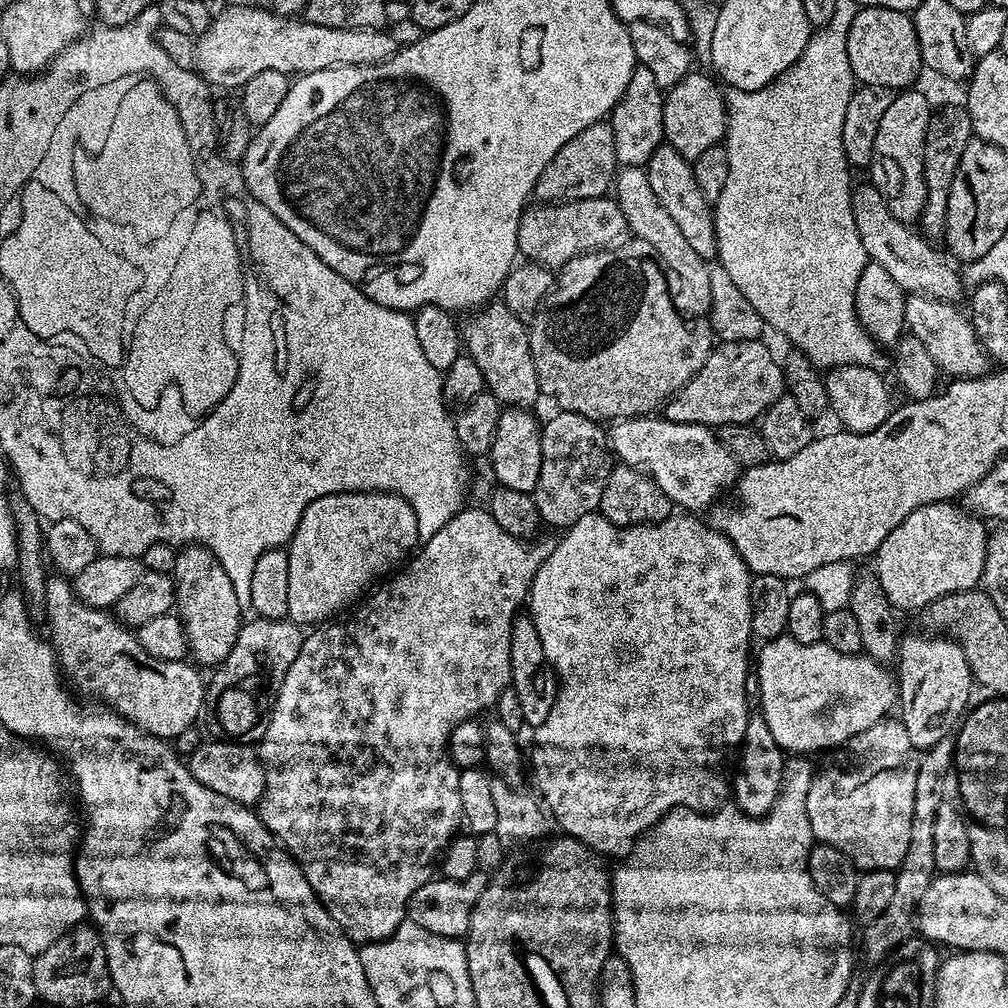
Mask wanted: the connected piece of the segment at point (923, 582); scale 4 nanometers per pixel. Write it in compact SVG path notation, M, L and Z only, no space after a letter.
M940 501L917 508L894 530L890 530L890 534L886 534L886 542L878 546L878 550L874 553L874 561L876 560L874 571L893 609L900 612L902 610L918 612L930 602L945 597L946 594L973 591L981 583L989 538L988 529L986 530L983 525L985 523L978 516L956 506L947 501Z

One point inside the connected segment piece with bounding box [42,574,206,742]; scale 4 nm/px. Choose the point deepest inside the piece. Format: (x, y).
(97, 654)

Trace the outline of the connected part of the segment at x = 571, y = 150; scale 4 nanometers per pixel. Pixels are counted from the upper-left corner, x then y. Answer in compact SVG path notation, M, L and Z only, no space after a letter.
M611 123L591 124L586 126L586 130L582 130L582 134L574 134L574 138L570 138L570 142L566 142L566 146L562 146L562 150L554 154L554 158L550 158L550 166L546 166L546 170L542 170L538 178L534 196L540 202L598 198L613 187L617 171Z

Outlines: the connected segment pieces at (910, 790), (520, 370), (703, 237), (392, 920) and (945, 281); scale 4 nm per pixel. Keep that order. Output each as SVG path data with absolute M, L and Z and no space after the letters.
M885 718L874 722L874 726L870 726L870 730L862 730L862 734L858 734L840 745L828 758L828 765L821 772L819 769L813 775L810 782L810 794L806 794L806 814L810 818L813 837L819 843L834 846L834 850L846 854L846 858L850 858L856 863L857 869L882 870L883 868L891 868L895 870L899 868L902 858L906 858L906 846L910 846L910 818L914 818L914 782L918 779L918 766L920 765L918 750L910 742L910 738L906 734L906 726L898 718Z
M489 302L473 311L465 320L468 321L462 324L463 347L467 355L478 362L484 387L492 393L493 398L499 400L501 405L517 408L528 408L536 399L541 399L525 321L515 316L503 302Z
M667 142L660 145L654 154L650 154L646 165L650 178L650 186L658 202L662 202L662 210L674 218L678 231L686 237L686 243L708 262L716 256L716 227L714 226L713 205L698 190L698 182L692 173L692 166L678 150L674 150Z
M465 507L454 518L450 518L450 522L446 522L446 526L438 530L438 534L423 541L419 551L395 575L385 579L371 593L373 596L369 595L363 601L365 604L349 620L337 619L335 622L313 627L304 637L298 650L298 658L294 658L290 670L286 670L286 678L282 682L282 690L278 690L276 705L268 718L264 737L258 742L258 755L260 763L264 765L266 778L258 815L266 830L270 830L270 834L296 859L296 865L300 867L302 874L306 874L306 882L310 882L322 906L326 906L330 918L338 922L340 929L357 946L385 940L390 938L390 934L394 934L394 930L398 930L398 926L407 917L410 894L414 894L414 890L418 890L418 886L422 886L427 880L433 879L435 872L432 871L435 868L437 871L438 861L457 835L456 827L461 827L462 798L458 798L461 769L448 757L448 738L454 726L464 720L479 717L479 712L484 712L487 708L489 711L504 689L512 683L512 623L525 607L534 574L552 553L553 541L539 540L529 542L502 530L502 526L498 526L498 522L494 522L494 518L483 507Z
M870 182L857 183L853 187L852 209L854 226L858 226L858 238L862 238L862 246L866 250L869 261L885 268L890 278L894 278L894 282L902 286L904 293L913 296L929 296L935 300L959 301L962 276L957 265L946 258L943 251L940 253L938 249L931 248L928 245L931 243L915 227L894 218L882 194Z

